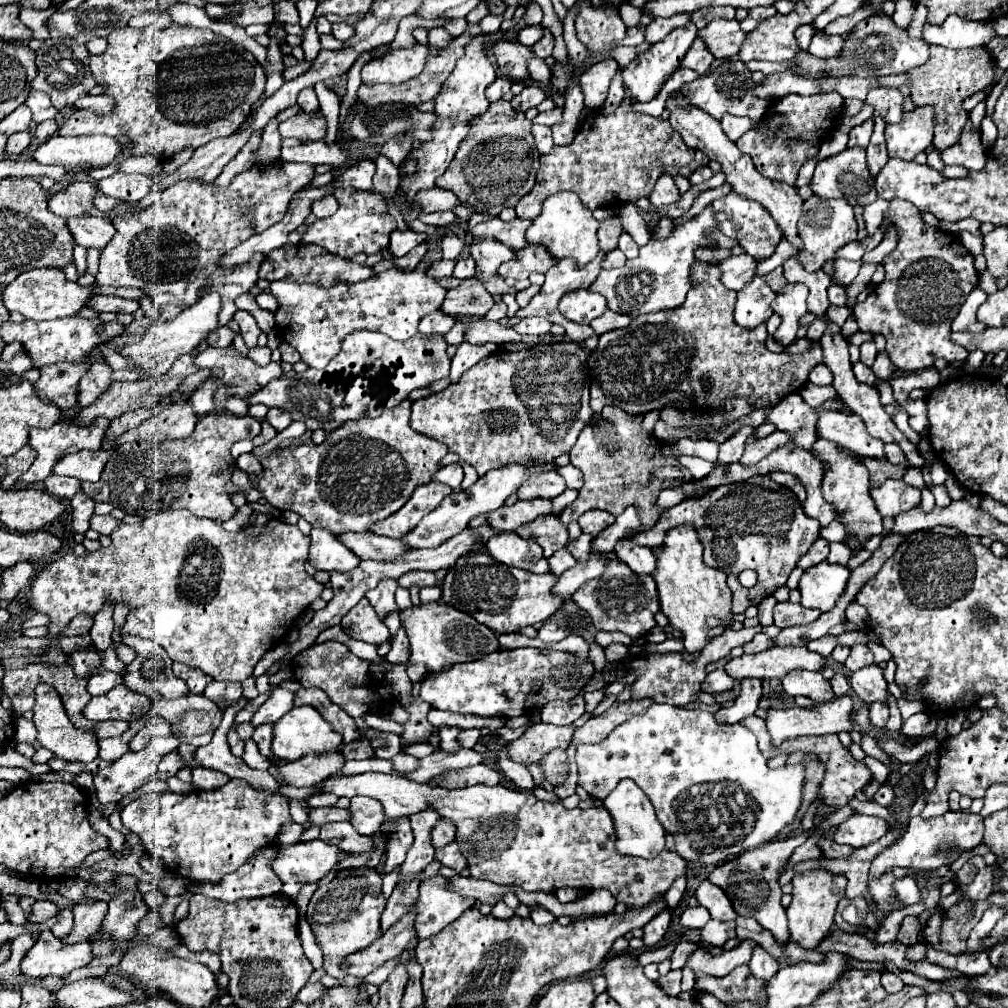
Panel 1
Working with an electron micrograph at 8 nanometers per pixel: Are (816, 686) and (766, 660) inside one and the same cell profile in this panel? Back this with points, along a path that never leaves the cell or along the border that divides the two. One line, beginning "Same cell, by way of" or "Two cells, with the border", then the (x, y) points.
Two cells, with the border (782, 680), (783, 677), (785, 677), (785, 675), (789, 671), (794, 671), (795, 669), (821, 672)

